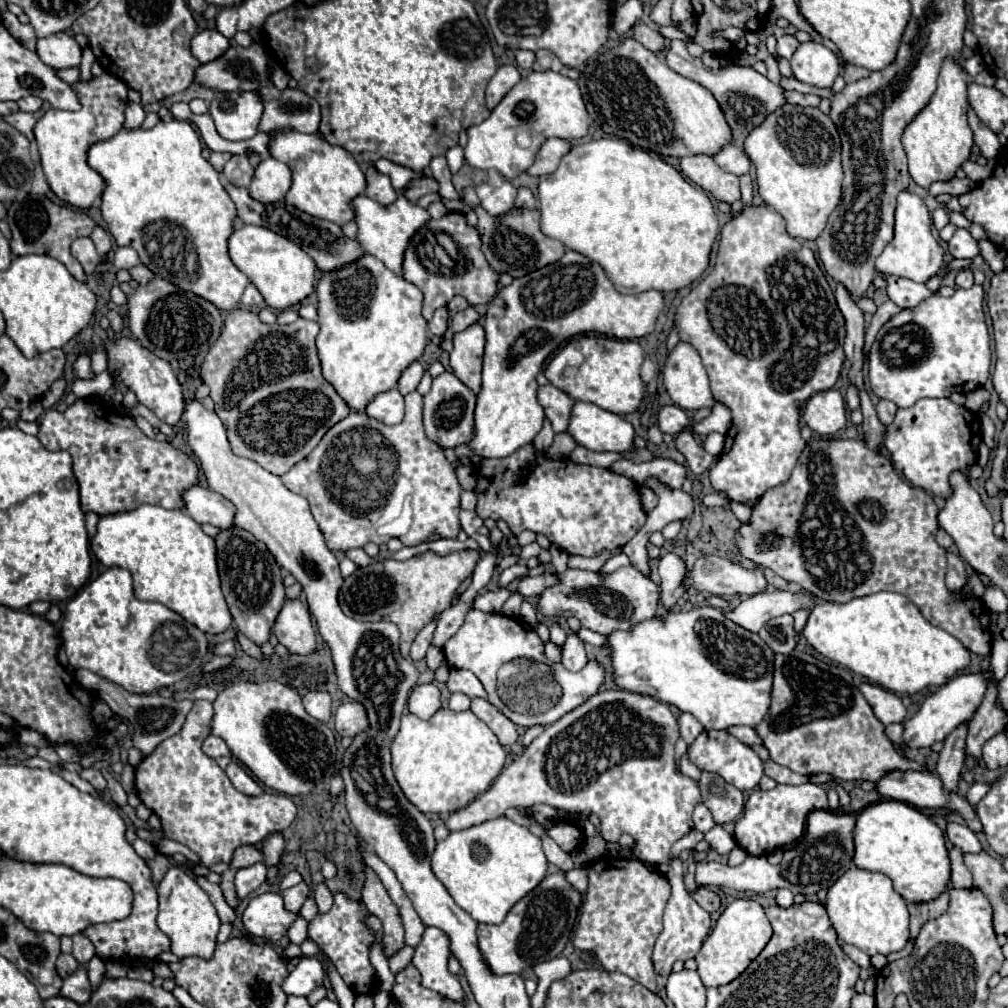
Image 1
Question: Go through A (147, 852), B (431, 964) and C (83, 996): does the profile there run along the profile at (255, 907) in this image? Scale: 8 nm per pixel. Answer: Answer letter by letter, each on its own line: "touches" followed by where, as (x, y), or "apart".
A: apart
B: apart
C: apart

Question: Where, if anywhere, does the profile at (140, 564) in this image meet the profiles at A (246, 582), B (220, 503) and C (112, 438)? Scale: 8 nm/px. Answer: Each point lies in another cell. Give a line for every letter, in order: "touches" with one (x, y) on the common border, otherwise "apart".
A: touches (220, 586)
B: touches (191, 517)
C: touches (140, 505)

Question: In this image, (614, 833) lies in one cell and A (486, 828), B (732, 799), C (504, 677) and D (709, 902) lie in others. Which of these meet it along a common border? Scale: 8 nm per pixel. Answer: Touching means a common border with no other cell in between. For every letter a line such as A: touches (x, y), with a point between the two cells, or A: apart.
A: touches (476, 824)
B: touches (699, 791)
C: touches (572, 709)
D: touches (699, 905)

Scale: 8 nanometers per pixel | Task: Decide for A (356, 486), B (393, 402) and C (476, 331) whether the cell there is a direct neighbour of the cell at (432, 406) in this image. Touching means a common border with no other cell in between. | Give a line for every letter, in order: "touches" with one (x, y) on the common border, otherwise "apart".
A: touches (424, 428)
B: apart
C: touches (464, 383)

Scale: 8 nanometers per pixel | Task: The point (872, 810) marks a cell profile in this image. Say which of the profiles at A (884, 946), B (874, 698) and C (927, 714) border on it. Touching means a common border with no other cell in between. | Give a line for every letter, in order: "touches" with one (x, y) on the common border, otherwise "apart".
A: touches (888, 877)
B: apart
C: apart

